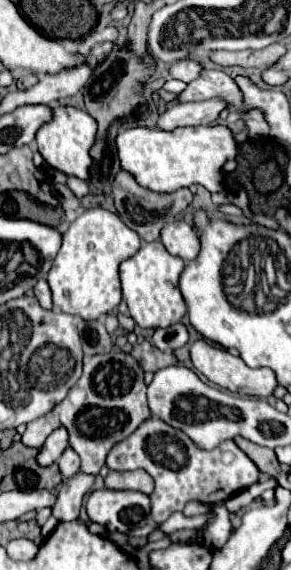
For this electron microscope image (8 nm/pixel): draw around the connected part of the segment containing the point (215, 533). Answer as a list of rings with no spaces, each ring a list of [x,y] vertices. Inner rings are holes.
[[[224,503],[214,505],[213,509],[216,513],[216,520],[200,532],[200,540],[210,548],[220,548],[230,538],[232,526],[230,526],[229,512]]]

